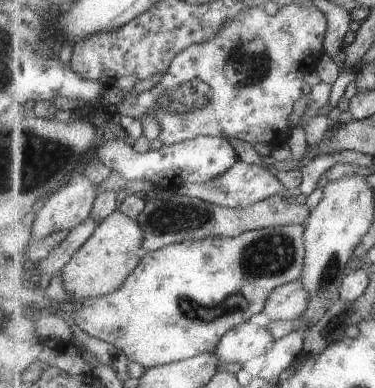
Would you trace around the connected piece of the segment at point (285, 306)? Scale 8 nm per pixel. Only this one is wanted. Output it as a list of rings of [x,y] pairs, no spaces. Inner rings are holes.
[[[301,279],[277,288],[268,299],[264,314],[271,321],[295,321],[309,309],[312,295],[305,289]]]

